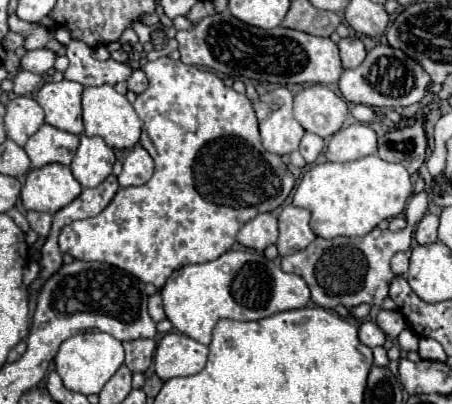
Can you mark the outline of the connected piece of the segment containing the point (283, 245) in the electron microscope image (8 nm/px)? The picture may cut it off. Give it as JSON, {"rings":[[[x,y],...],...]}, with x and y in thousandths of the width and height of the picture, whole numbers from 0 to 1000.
{"rings":[[[631,510],[617,530],[617,594],[613,619],[622,634],[639,634],[644,624],[679,614],[697,579],[684,559],[688,530],[657,510]]]}

